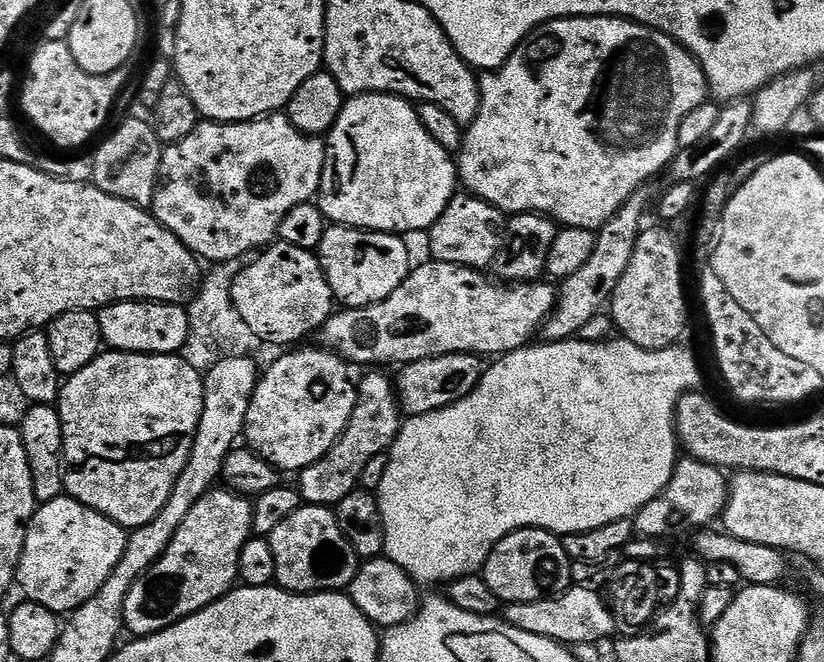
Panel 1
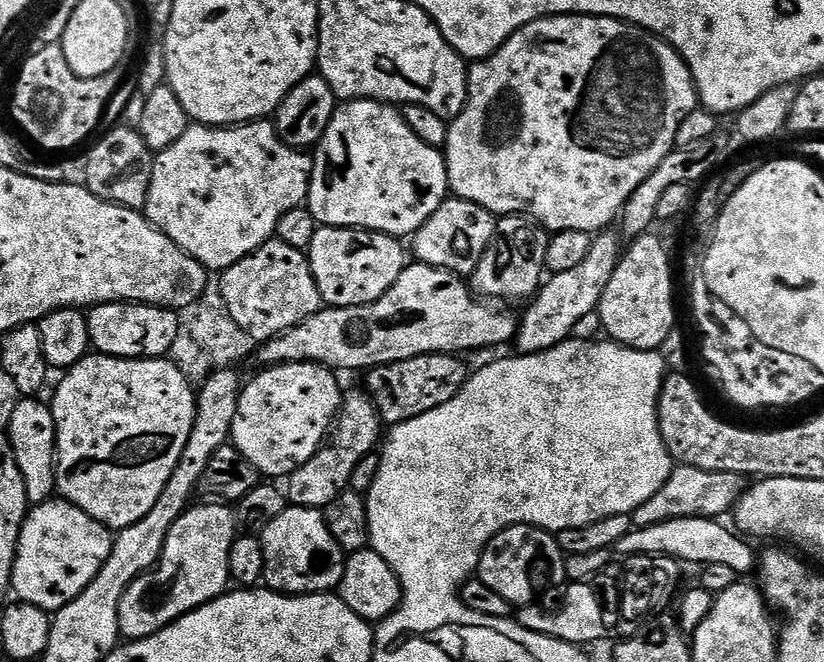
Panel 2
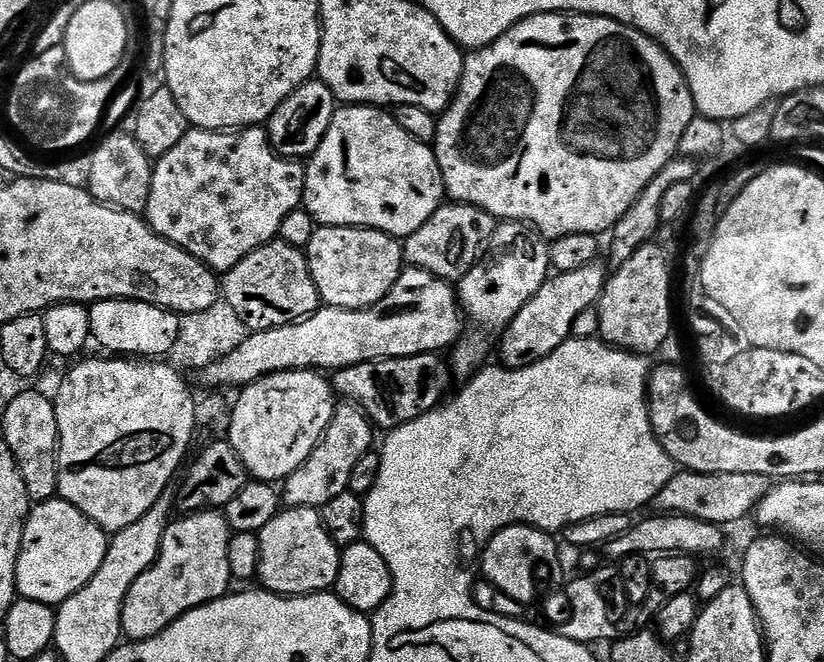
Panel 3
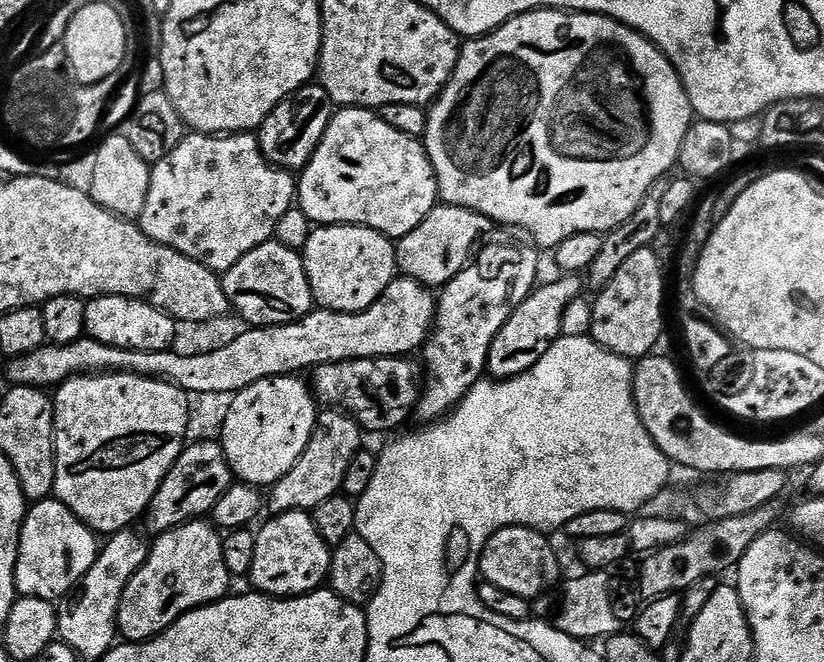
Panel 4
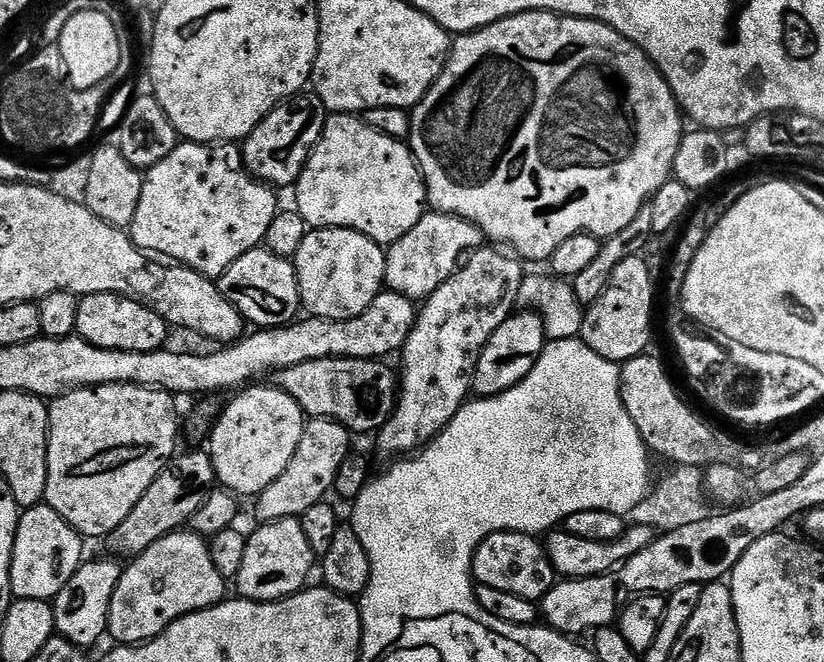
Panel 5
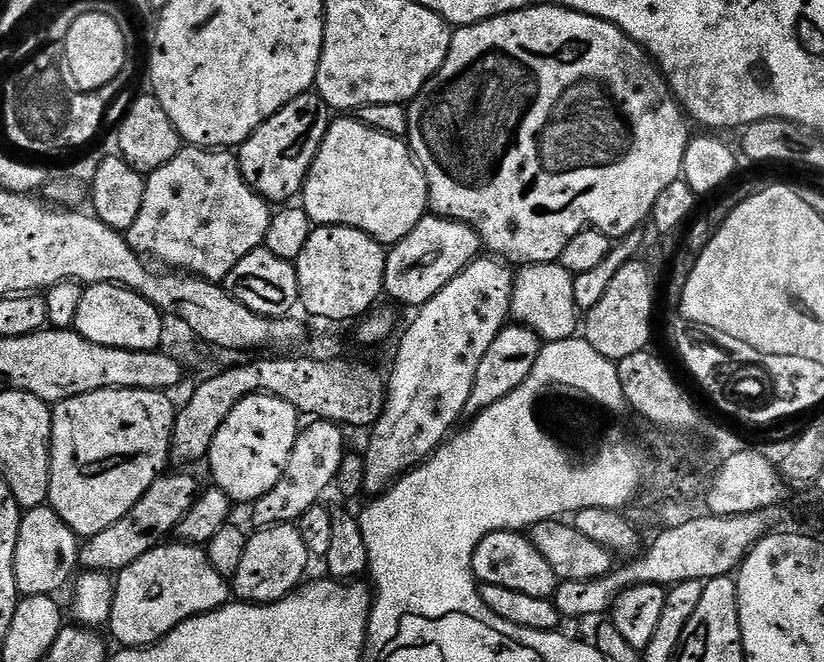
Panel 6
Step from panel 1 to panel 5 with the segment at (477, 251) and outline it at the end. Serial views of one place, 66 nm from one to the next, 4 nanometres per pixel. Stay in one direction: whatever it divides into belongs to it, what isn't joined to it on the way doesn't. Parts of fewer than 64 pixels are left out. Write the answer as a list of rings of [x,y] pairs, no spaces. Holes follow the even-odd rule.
[[[425,211],[424,217],[418,222],[418,226],[414,226],[414,230],[410,230],[410,234],[406,234],[387,249],[388,266],[384,271],[387,287],[393,292],[409,296],[414,302],[423,301],[439,290],[458,271],[465,257],[473,250],[481,247],[485,240],[484,233],[469,220],[463,220],[457,216],[447,216],[445,212]]]

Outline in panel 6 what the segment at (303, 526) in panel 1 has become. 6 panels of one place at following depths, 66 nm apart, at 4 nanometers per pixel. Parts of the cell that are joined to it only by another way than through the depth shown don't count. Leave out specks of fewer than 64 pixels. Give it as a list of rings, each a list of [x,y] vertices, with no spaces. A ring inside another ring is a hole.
[[[295,523],[275,524],[272,528],[262,528],[253,533],[248,536],[242,562],[235,576],[231,577],[230,584],[237,601],[253,606],[274,604],[301,587],[310,557]]]

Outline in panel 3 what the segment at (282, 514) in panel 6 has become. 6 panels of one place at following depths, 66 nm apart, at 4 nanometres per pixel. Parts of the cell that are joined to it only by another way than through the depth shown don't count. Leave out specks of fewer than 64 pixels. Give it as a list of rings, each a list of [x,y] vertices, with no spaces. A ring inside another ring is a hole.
[[[340,402],[336,405],[336,414],[332,417],[330,426],[324,431],[324,436],[316,443],[316,449],[290,474],[282,484],[282,500],[289,508],[319,509],[330,498],[338,498],[338,494],[348,491],[351,471],[354,470],[362,457],[371,453],[372,432],[374,426],[367,416],[354,404]]]

